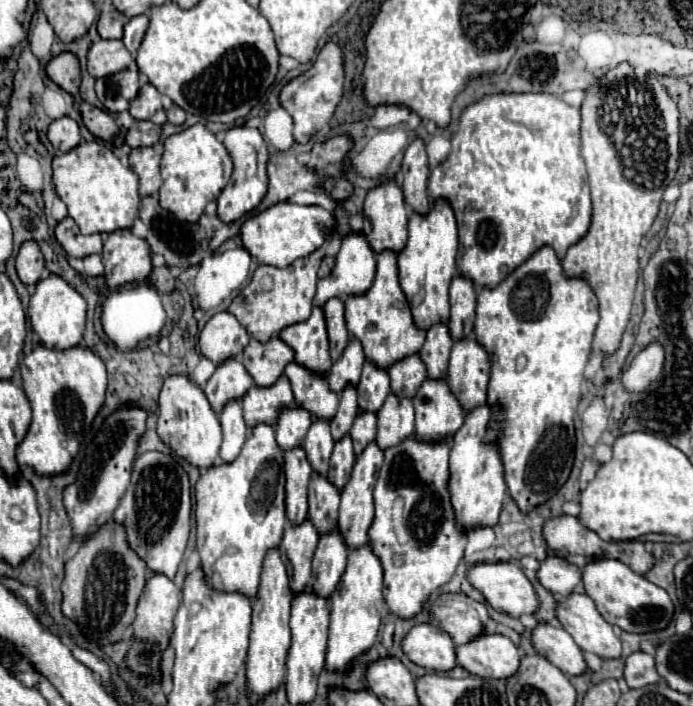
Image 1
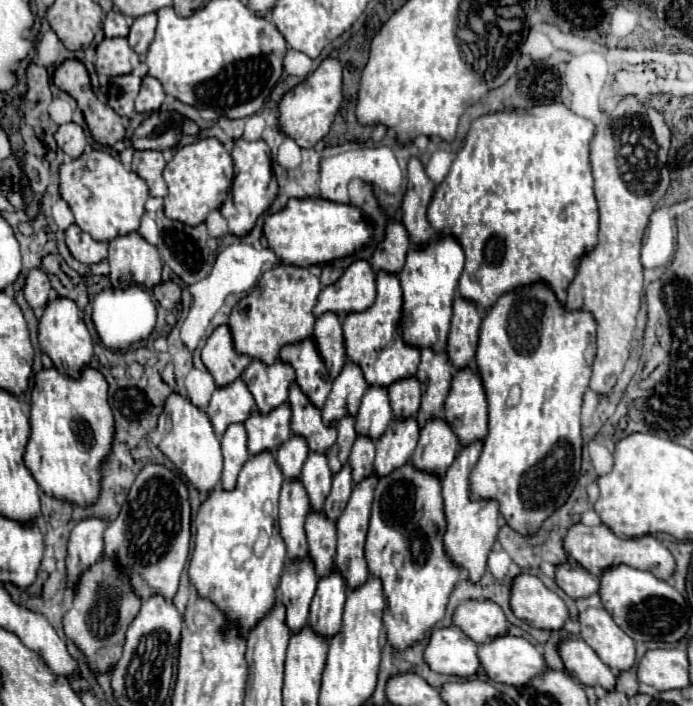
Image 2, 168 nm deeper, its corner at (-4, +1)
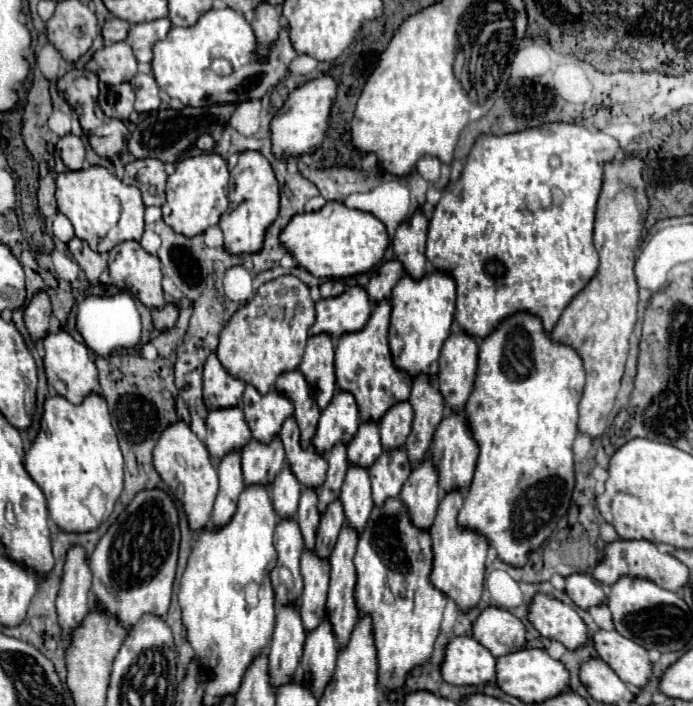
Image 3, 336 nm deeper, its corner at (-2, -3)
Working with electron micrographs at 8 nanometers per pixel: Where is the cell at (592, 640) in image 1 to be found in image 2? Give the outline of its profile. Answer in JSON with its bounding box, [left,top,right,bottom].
[580,609,636,671]

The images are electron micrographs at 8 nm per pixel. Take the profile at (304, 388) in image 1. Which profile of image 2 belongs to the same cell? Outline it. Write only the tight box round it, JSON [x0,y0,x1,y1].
[290,383,336,453]

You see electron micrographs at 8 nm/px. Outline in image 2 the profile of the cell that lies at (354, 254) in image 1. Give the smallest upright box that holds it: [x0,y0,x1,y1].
[314,261,376,315]

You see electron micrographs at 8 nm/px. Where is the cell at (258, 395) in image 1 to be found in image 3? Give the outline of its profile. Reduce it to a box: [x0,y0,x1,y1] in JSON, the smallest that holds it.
[242,435,284,485]

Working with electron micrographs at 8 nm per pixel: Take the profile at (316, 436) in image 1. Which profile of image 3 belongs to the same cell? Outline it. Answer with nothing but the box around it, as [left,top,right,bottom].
[296,487,320,549]

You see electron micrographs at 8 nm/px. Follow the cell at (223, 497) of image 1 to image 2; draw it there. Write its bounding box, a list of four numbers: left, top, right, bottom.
[188,451,286,635]

